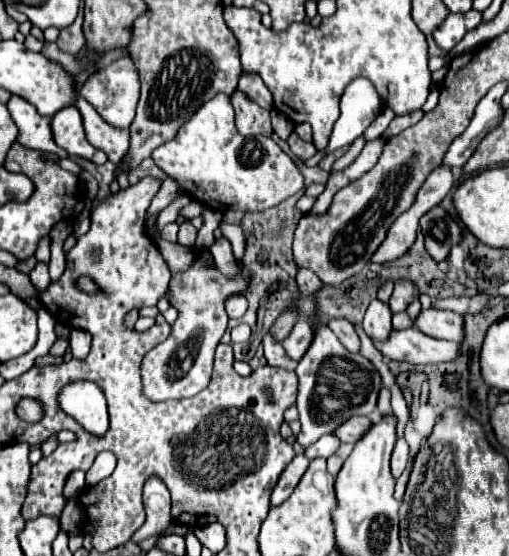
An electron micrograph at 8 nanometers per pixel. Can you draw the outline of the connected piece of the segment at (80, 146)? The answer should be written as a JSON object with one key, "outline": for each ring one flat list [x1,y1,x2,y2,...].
{"outline":[[65,108,63,112,59,112,59,116,53,116,51,130,53,130,55,144,67,150,71,158,85,158,85,160,91,160,93,164,107,162,107,156,95,150,87,142,85,130,83,130,83,118,77,108]]}

